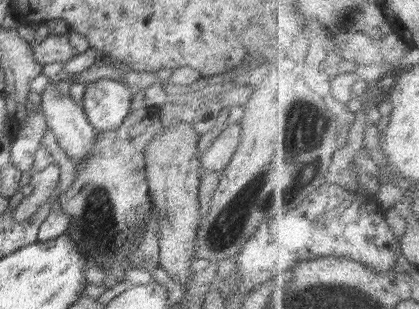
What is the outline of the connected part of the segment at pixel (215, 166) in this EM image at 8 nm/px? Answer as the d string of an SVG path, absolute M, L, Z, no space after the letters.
M239 123L227 125L200 158L205 173L221 173L231 162L236 153L238 143L242 140L242 129Z

